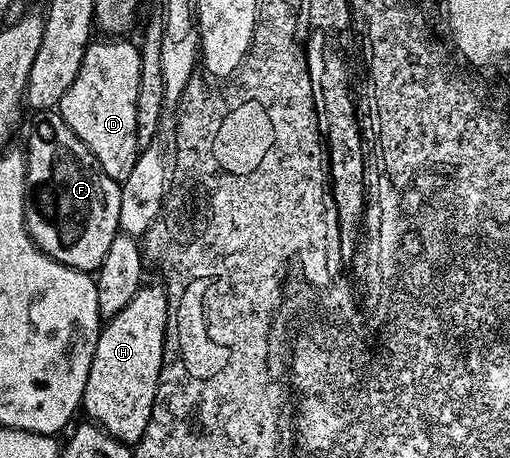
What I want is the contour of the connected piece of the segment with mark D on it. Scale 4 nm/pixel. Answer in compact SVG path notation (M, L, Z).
M98 38L86 47L84 62L80 62L80 74L76 74L76 82L68 86L64 98L57 106L64 122L88 146L90 153L100 162L104 174L119 182L132 174L132 166L136 166L139 154L136 138L136 90L140 86L140 48L137 43L129 44L126 38Z

